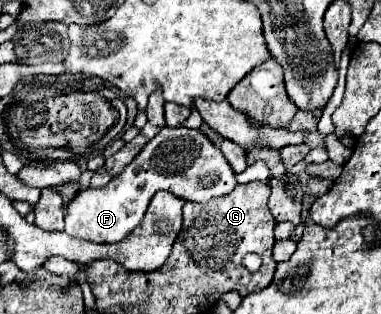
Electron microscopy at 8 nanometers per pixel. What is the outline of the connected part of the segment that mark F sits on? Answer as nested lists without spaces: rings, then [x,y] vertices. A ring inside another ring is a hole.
[[[165,126],[137,154],[123,174],[111,180],[105,188],[85,188],[71,200],[65,210],[65,232],[89,242],[119,242],[139,226],[151,198],[159,190],[167,190],[187,202],[207,202],[229,194],[235,186],[237,180],[233,168],[203,132],[185,126]]]

